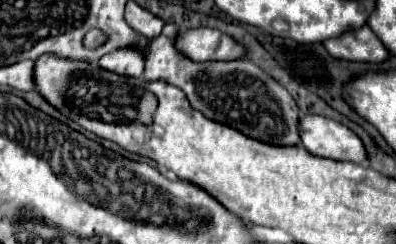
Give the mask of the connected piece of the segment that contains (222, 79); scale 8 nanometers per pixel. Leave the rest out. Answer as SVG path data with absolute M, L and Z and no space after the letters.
M167 23L163 33L147 43L147 63L143 77L149 81L163 79L185 91L187 99L195 109L213 121L225 123L247 137L259 139L269 145L297 145L299 143L299 107L293 97L255 63L247 59L237 61L209 61L193 63L191 59L177 53L173 47L177 29Z

